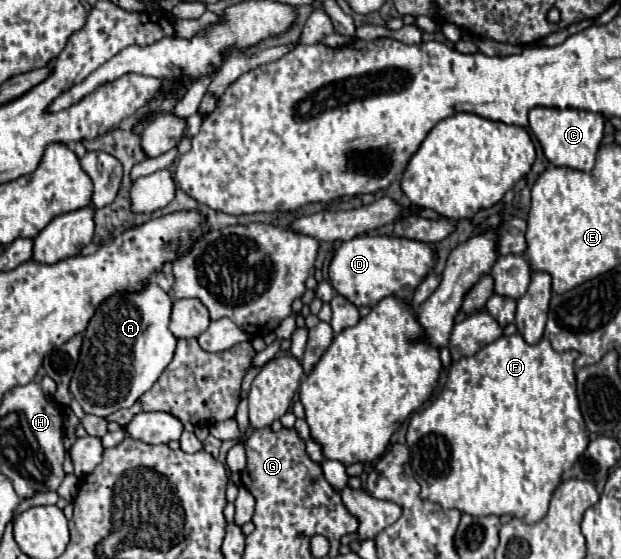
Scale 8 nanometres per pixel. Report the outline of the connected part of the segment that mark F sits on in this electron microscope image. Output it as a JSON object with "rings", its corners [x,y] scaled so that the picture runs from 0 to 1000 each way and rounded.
{"rings":[[[828,596],[821,603],[799,606],[795,614],[783,617],[760,639],[744,639],[741,646],[728,649],[725,664],[721,664],[721,682],[712,692],[712,699],[705,703],[705,710],[699,714],[699,721],[692,721],[686,732],[670,735],[663,742],[663,750],[657,757],[657,771],[654,771],[654,796],[660,803],[660,832],[663,832],[670,860],[680,871],[680,882],[676,882],[680,893],[699,896],[712,907],[734,907],[744,918],[754,918],[763,925],[773,925],[773,921],[802,921],[805,925],[805,921],[818,918],[824,925],[844,928],[847,936],[870,932],[882,914],[889,878],[902,864],[908,839],[918,839],[947,800],[947,771],[944,771],[944,760],[940,760],[940,750],[934,739],[934,721],[928,710],[928,671],[924,671],[928,639],[931,639],[931,628],[908,628],[908,631],[892,628],[882,606],[873,606],[860,617],[853,617],[841,606],[841,599]]]}

